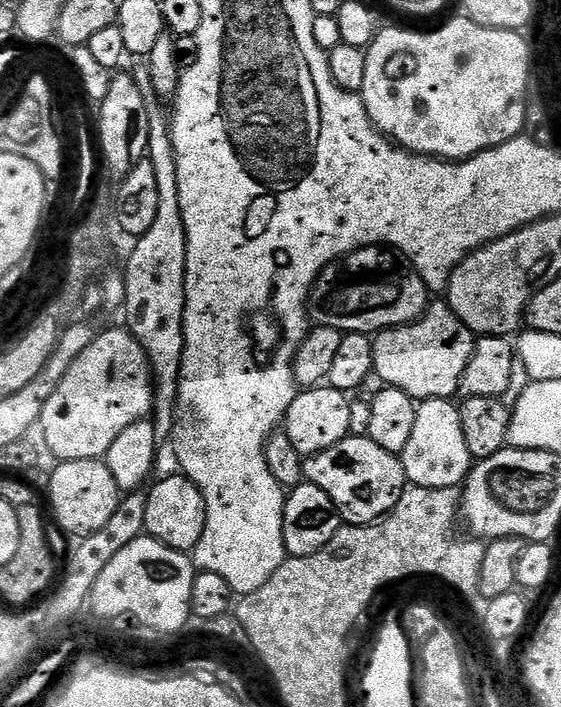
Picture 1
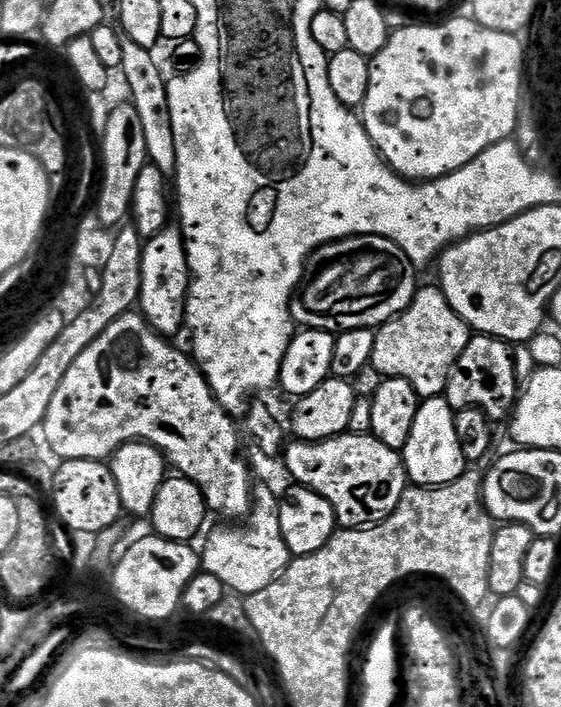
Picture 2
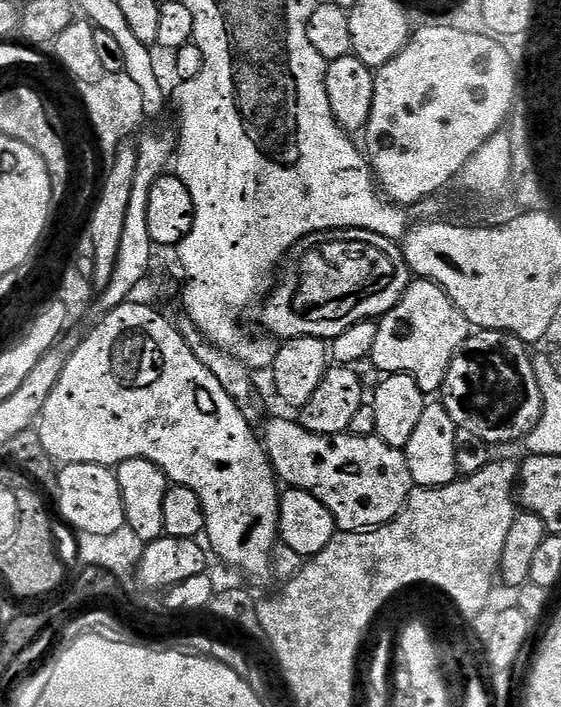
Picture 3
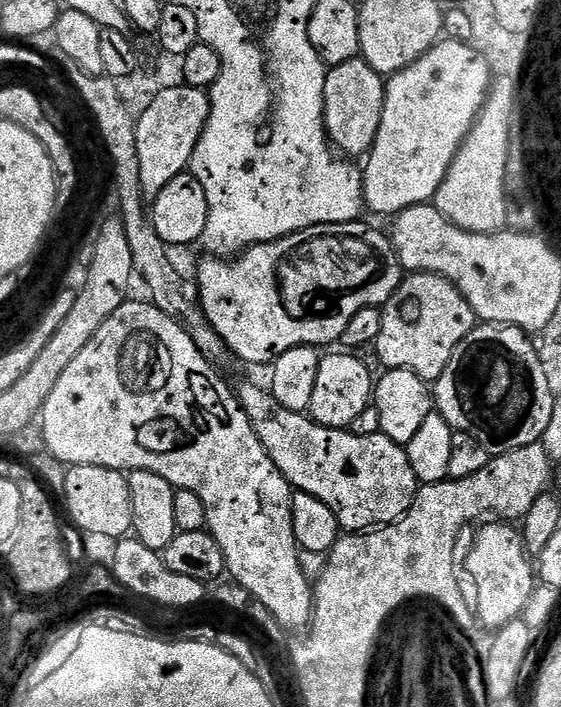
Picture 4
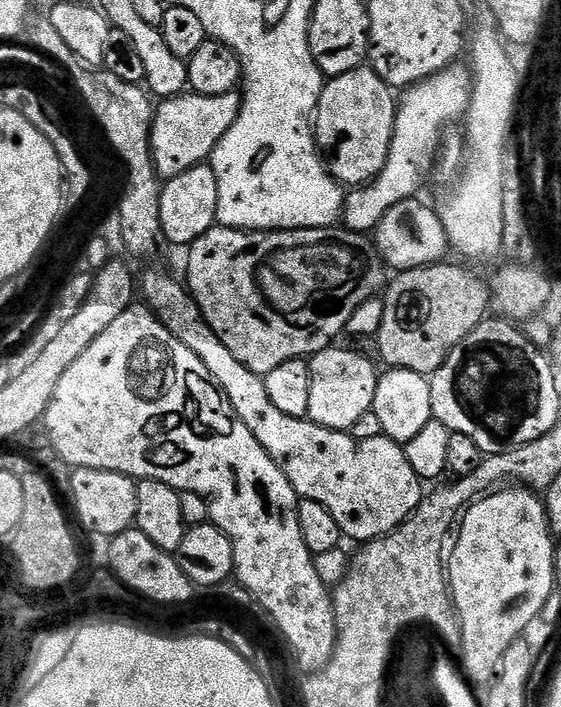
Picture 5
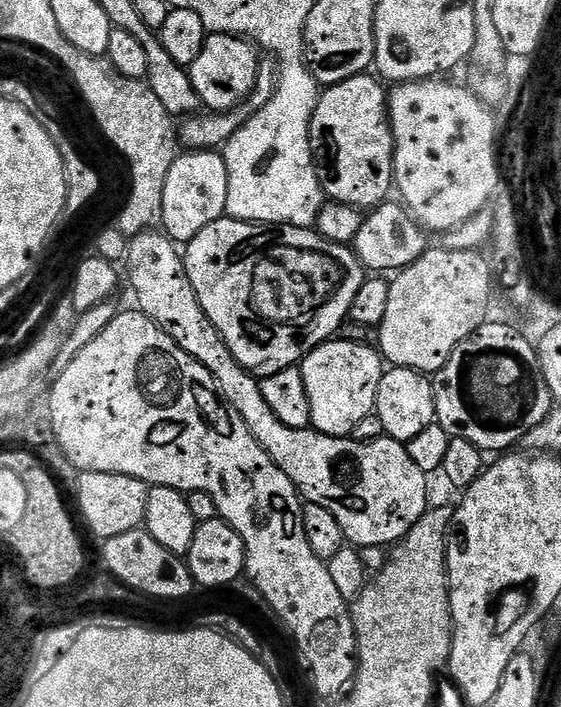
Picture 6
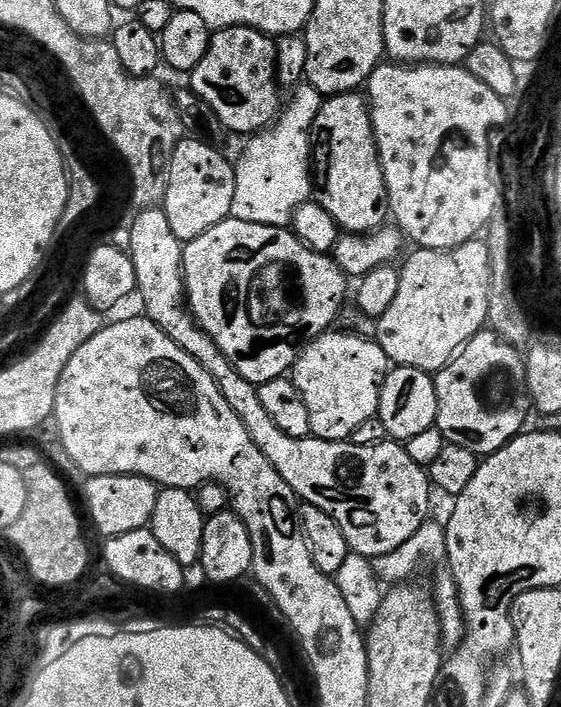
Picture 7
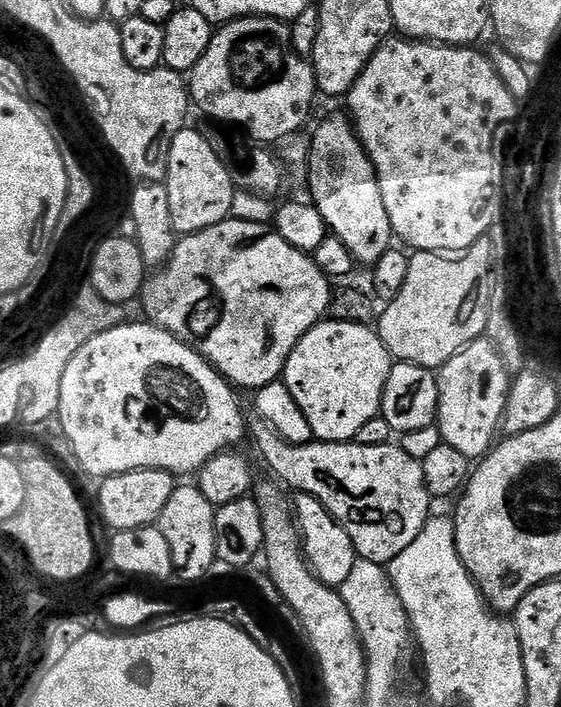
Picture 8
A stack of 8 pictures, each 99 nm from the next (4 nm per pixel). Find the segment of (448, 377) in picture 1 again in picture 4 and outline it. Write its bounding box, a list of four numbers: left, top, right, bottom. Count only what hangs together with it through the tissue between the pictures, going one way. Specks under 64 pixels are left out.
[375,272,478,382]

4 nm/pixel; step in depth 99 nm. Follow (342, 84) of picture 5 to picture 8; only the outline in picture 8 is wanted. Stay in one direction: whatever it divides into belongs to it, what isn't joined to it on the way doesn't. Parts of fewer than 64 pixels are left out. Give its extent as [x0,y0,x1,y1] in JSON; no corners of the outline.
[307,115,394,265]

